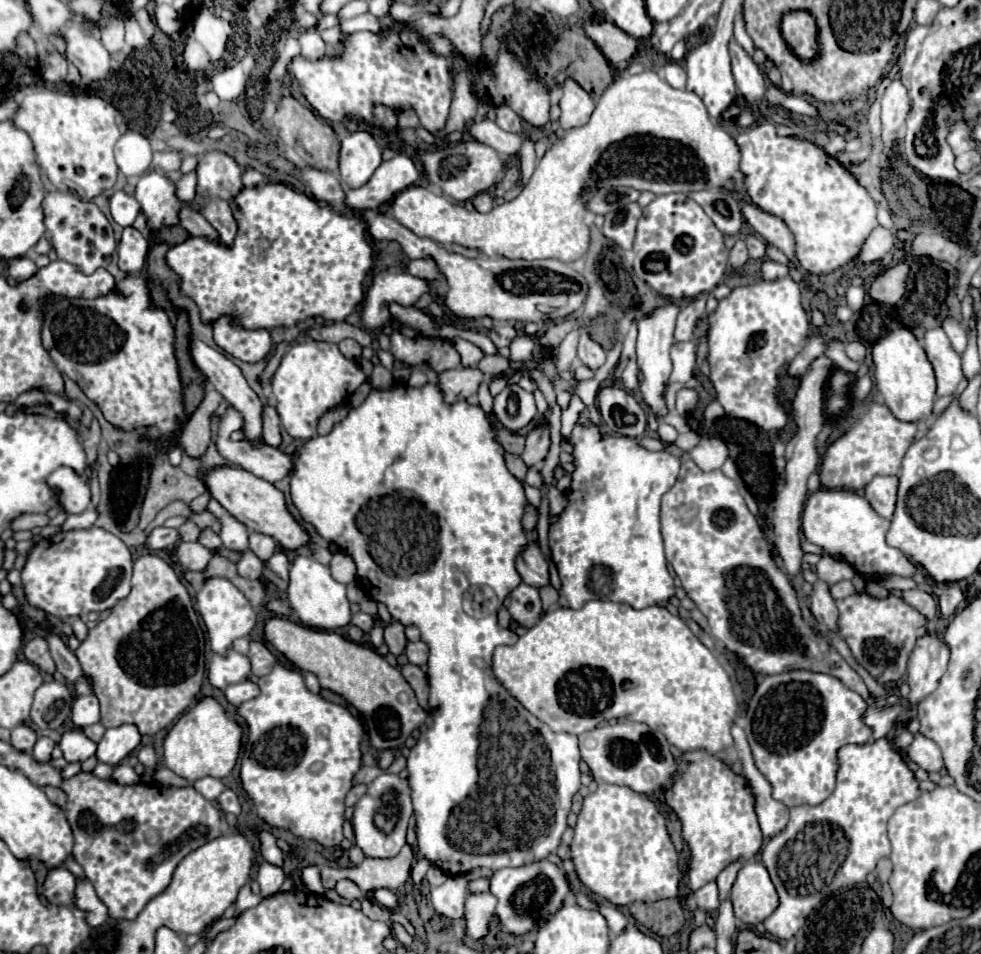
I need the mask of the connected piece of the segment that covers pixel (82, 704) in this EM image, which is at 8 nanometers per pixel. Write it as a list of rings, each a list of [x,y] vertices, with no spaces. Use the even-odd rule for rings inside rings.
[[[96,695],[76,697],[72,705],[72,723],[76,727],[88,727],[88,725],[100,723],[100,703]]]

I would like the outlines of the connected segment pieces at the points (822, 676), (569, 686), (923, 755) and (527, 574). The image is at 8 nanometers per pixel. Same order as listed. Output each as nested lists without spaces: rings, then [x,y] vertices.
[[[792,669],[778,675],[766,675],[756,687],[746,715],[740,719],[740,727],[746,731],[748,743],[754,753],[756,767],[772,785],[772,797],[786,807],[794,805],[818,805],[836,787],[838,751],[844,745],[866,745],[872,739],[872,729],[864,723],[866,701],[840,679],[828,673],[814,673],[804,669]]]
[[[588,601],[582,609],[554,609],[546,613],[516,645],[498,647],[494,653],[496,679],[554,733],[582,735],[592,731],[602,719],[630,719],[646,723],[668,737],[682,753],[704,751],[720,755],[732,745],[732,723],[736,719],[736,699],[728,673],[714,653],[706,649],[688,625],[662,605],[632,609],[628,603]]]
[[[914,735],[912,743],[904,749],[904,753],[908,761],[916,763],[924,771],[940,771],[944,765],[940,747],[924,735]]]
[[[528,539],[524,551],[516,557],[516,569],[524,583],[532,587],[542,587],[548,583],[548,563],[536,541]]]

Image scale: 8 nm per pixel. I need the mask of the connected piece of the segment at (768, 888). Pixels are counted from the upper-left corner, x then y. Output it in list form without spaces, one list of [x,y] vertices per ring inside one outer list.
[[[752,861],[740,869],[740,877],[732,887],[732,901],[736,917],[748,927],[760,925],[778,909],[778,891],[760,861]]]

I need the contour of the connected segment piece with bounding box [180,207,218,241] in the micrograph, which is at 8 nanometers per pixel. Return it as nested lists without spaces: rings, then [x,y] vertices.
[[[182,207],[180,209],[180,225],[190,233],[190,235],[208,235],[210,239],[218,239],[216,229],[202,217],[202,213],[190,209],[190,207]]]

